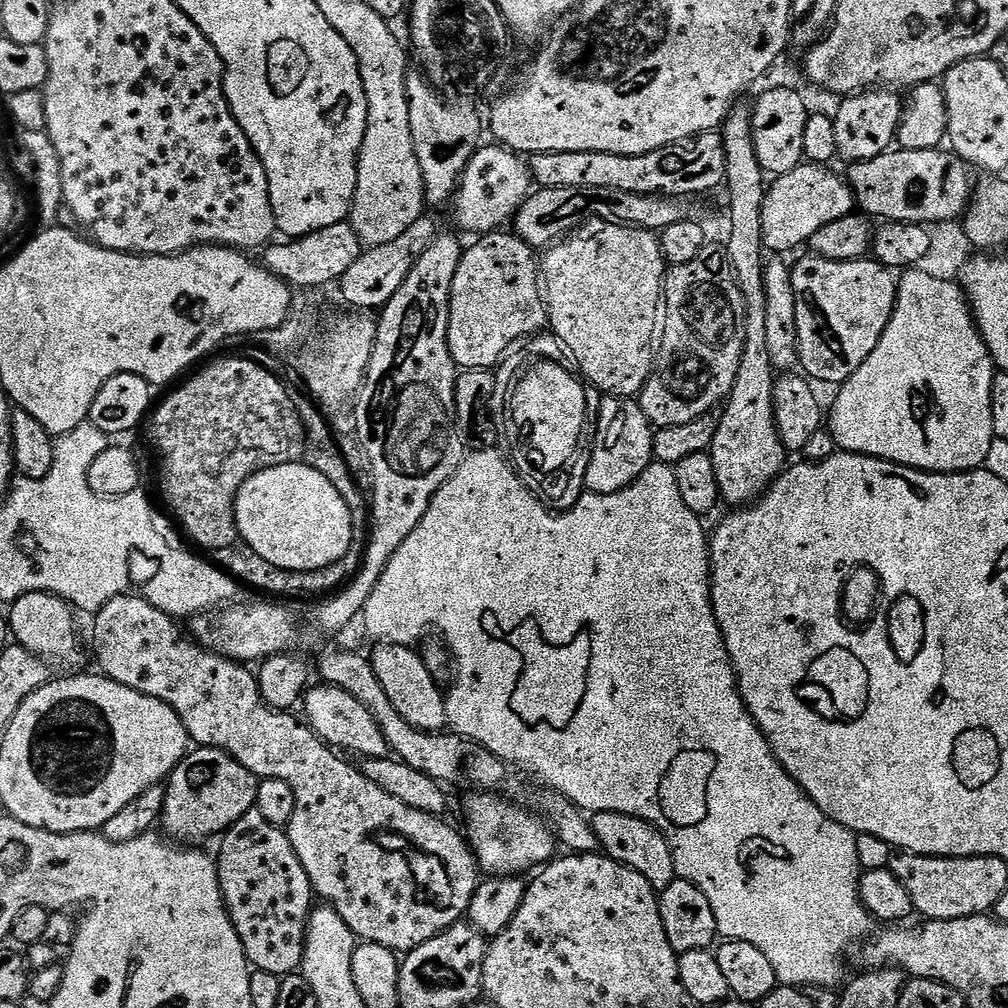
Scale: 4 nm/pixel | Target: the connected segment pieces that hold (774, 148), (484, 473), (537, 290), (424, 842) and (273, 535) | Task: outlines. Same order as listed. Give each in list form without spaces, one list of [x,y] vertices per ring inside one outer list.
[[[772,88],[757,98],[756,105],[751,105],[750,111],[754,154],[758,154],[758,162],[764,173],[775,178],[798,167],[804,160],[802,145],[810,115],[803,98],[792,88]]]
[[[476,450],[465,455],[464,461],[458,466],[458,470],[454,470],[451,478],[434,494],[422,522],[416,527],[414,534],[410,534],[410,538],[406,538],[406,542],[402,542],[402,546],[396,551],[394,558],[390,558],[382,578],[378,578],[378,586],[374,586],[374,590],[366,602],[362,613],[362,621],[364,620],[365,630],[373,636],[373,641],[389,644],[416,646],[416,643],[431,628],[437,628],[438,631],[444,632],[444,640],[448,643],[449,650],[452,651],[453,662],[456,663],[456,677],[452,680],[452,689],[447,689],[444,698],[446,714],[448,715],[447,727],[455,735],[463,736],[465,740],[471,743],[482,745],[486,750],[490,750],[490,754],[494,754],[499,760],[504,761],[505,765],[511,766],[513,769],[515,769],[514,767],[521,768],[522,771],[529,772],[530,775],[537,776],[540,780],[545,780],[548,783],[545,785],[551,791],[562,794],[570,802],[574,802],[585,814],[617,812],[618,814],[630,814],[634,818],[642,818],[646,823],[653,824],[663,834],[670,846],[670,854],[674,858],[674,870],[677,877],[698,886],[698,890],[702,890],[702,894],[706,894],[706,902],[710,902],[710,910],[714,910],[716,931],[724,940],[750,942],[750,946],[762,950],[762,954],[766,954],[770,966],[774,966],[774,974],[781,985],[801,990],[810,986],[835,989],[837,987],[836,983],[840,980],[840,975],[844,972],[844,951],[851,944],[857,943],[856,945],[859,945],[861,942],[867,941],[873,931],[871,928],[874,927],[874,921],[868,915],[867,910],[864,909],[864,903],[861,902],[858,895],[862,869],[858,862],[857,833],[851,832],[846,826],[842,826],[838,822],[834,822],[825,812],[818,810],[815,802],[796,785],[794,778],[790,778],[784,767],[774,758],[768,739],[760,733],[760,728],[752,721],[752,717],[744,708],[744,703],[740,698],[740,689],[736,687],[736,671],[728,661],[728,651],[712,609],[712,578],[708,558],[710,536],[706,528],[704,532],[704,523],[705,521],[701,517],[694,514],[694,510],[687,508],[686,502],[682,502],[682,493],[678,490],[676,469],[666,464],[659,462],[649,464],[645,472],[633,484],[618,490],[614,494],[594,494],[585,491],[574,507],[568,509],[567,512],[553,514],[541,501],[533,496],[532,491],[521,482],[515,470],[512,469],[512,465],[499,451]]]
[[[497,230],[481,235],[477,244],[472,244],[463,249],[460,261],[458,262],[458,270],[454,274],[454,282],[452,283],[452,293],[448,299],[448,350],[457,369],[460,370],[492,370],[495,364],[503,358],[508,352],[511,344],[516,344],[519,340],[524,340],[527,336],[532,336],[535,332],[545,331],[548,328],[548,308],[544,303],[542,295],[542,281],[540,279],[540,269],[538,267],[537,253],[529,246],[525,240],[513,234],[508,230]]]
[[[125,594],[118,598],[110,598],[110,602],[106,602],[106,606],[102,606],[99,612],[95,613],[92,624],[92,652],[96,655],[96,664],[101,673],[109,676],[114,682],[118,682],[122,686],[130,686],[130,690],[138,690],[138,694],[143,696],[153,696],[162,702],[166,702],[166,706],[170,706],[174,710],[174,714],[178,716],[182,722],[182,726],[188,732],[189,741],[193,745],[202,748],[223,748],[233,760],[237,760],[242,766],[246,766],[246,770],[251,776],[263,778],[266,780],[281,780],[286,782],[286,786],[290,786],[290,790],[294,790],[294,814],[290,818],[287,826],[287,835],[293,844],[294,853],[298,856],[298,860],[305,867],[306,874],[312,883],[313,893],[317,897],[320,896],[325,905],[333,908],[342,918],[342,922],[346,922],[346,926],[350,926],[350,930],[361,941],[370,944],[381,944],[387,948],[391,948],[397,954],[407,954],[412,949],[422,946],[422,942],[426,942],[430,938],[434,938],[440,932],[445,930],[452,924],[461,923],[462,917],[467,913],[470,906],[470,898],[474,898],[476,893],[476,885],[478,883],[478,865],[475,855],[470,851],[470,845],[463,835],[460,836],[445,821],[438,816],[431,816],[422,810],[414,810],[414,806],[406,806],[406,802],[398,802],[398,798],[386,794],[386,790],[378,790],[378,786],[374,782],[370,782],[370,778],[366,778],[363,771],[359,767],[356,768],[352,764],[347,764],[343,760],[343,755],[337,754],[329,745],[325,744],[307,723],[298,721],[292,717],[291,711],[278,712],[275,708],[268,707],[260,698],[260,684],[257,682],[255,675],[250,671],[247,672],[243,663],[227,660],[224,656],[218,655],[217,652],[209,652],[207,648],[201,648],[199,644],[193,642],[179,628],[177,621],[173,617],[168,616],[162,610],[158,610],[154,606],[150,606],[150,602],[146,602],[139,594]]]
[[[283,464],[262,470],[245,482],[236,494],[239,539],[248,543],[251,555],[266,558],[287,572],[315,574],[319,568],[343,560],[354,542],[349,501],[318,470],[305,464]]]

